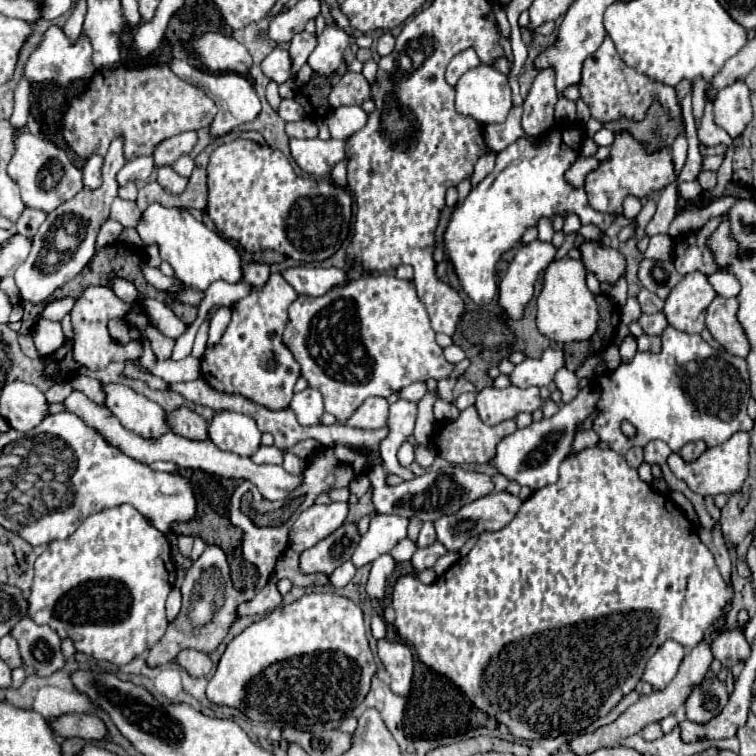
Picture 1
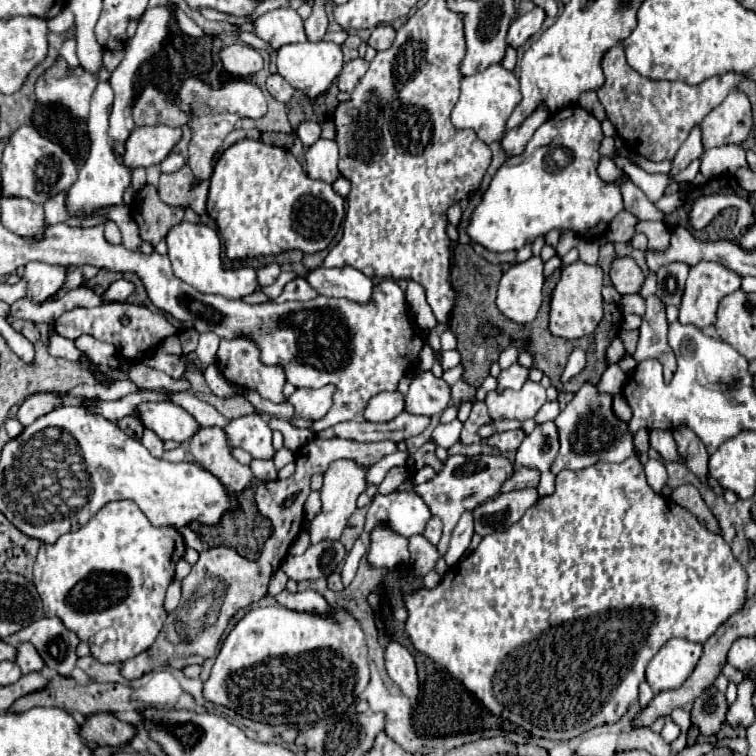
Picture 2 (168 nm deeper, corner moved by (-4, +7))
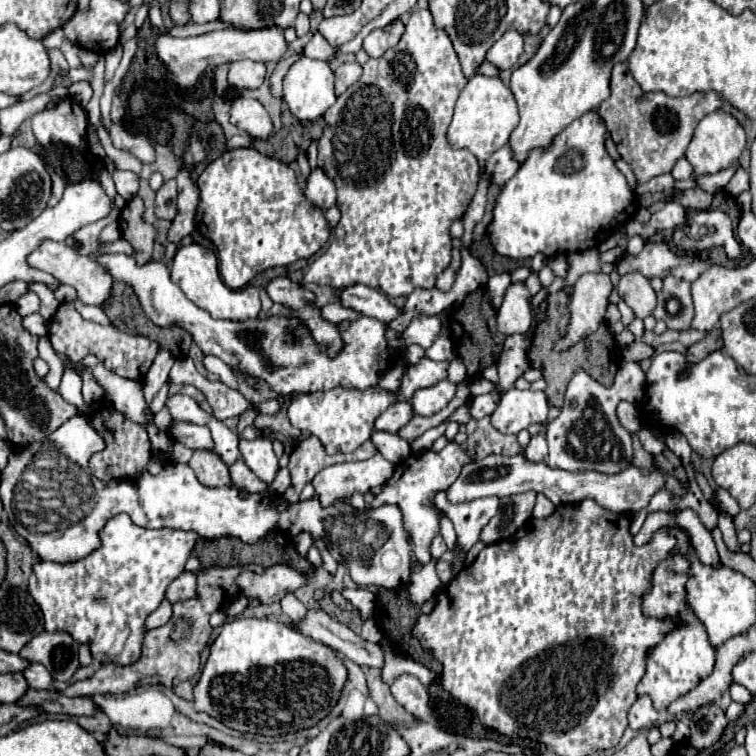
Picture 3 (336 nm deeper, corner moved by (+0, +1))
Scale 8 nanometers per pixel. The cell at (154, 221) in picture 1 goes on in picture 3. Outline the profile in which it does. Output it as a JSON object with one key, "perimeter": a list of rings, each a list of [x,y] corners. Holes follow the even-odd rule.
{"perimeter":[[[199,243],[183,245],[173,261],[171,261],[171,281],[181,287],[181,291],[191,299],[197,307],[205,309],[211,313],[211,317],[217,319],[233,319],[233,321],[243,321],[245,317],[257,317],[261,309],[259,293],[257,287],[245,285],[241,289],[231,289],[223,283],[219,269],[217,269],[217,255],[213,249],[203,247]]]}

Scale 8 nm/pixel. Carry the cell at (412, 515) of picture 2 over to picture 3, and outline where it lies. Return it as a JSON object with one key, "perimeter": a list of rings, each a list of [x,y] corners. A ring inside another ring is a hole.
{"perimeter":[[[447,443],[447,447],[441,449],[439,453],[435,451],[413,453],[411,457],[407,457],[395,467],[393,477],[383,485],[383,491],[371,503],[373,509],[381,505],[397,505],[401,509],[403,527],[413,539],[413,545],[415,545],[413,553],[421,565],[427,565],[431,561],[429,541],[433,541],[433,537],[439,533],[439,519],[437,519],[437,511],[431,507],[431,499],[435,491],[449,487],[457,479],[461,465],[469,463],[473,457],[475,455],[471,451],[463,451],[457,443]]]}

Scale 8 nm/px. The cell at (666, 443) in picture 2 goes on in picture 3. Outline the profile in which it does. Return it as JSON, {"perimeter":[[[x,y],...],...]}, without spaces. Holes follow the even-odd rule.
{"perimeter":[[[717,489],[717,491],[713,491],[713,503],[721,509],[721,511],[727,511],[727,513],[731,513],[731,515],[737,515],[741,509],[739,509],[739,505],[737,505],[737,501],[729,495],[729,491],[725,491],[725,489]]]}

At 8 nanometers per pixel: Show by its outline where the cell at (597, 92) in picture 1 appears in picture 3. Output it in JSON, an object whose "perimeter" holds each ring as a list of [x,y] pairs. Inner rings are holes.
{"perimeter":[[[617,63],[611,73],[611,95],[599,105],[597,113],[605,121],[617,153],[633,167],[637,181],[643,183],[661,173],[671,173],[675,161],[685,155],[697,123],[721,105],[723,99],[715,91],[693,93],[689,97],[669,97],[661,91],[645,93],[629,73],[627,63]]]}

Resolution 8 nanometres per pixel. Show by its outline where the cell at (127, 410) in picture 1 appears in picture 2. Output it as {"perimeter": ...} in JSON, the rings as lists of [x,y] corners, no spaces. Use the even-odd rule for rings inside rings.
{"perimeter":[[[171,401],[141,403],[133,415],[139,417],[145,427],[153,429],[163,441],[189,441],[201,427],[193,415]]]}

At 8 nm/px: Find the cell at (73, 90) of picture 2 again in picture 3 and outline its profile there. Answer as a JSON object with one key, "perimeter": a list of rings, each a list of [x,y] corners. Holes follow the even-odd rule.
{"perimeter":[[[65,97],[53,109],[43,109],[31,117],[33,133],[41,145],[59,143],[71,149],[85,147],[87,115],[83,107],[71,97]]]}

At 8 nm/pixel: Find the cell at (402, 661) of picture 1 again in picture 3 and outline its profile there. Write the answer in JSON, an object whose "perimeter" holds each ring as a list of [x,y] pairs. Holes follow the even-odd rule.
{"perimeter":[[[407,673],[399,675],[391,685],[391,693],[397,699],[397,703],[401,703],[405,711],[411,713],[413,717],[419,717],[419,719],[431,717],[427,687],[417,677]]]}

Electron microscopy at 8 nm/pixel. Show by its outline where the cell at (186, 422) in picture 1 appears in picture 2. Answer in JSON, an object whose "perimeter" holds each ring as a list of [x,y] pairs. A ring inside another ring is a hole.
{"perimeter":[[[201,427],[189,441],[189,449],[193,459],[213,473],[229,491],[241,493],[247,487],[255,487],[251,469],[233,459],[221,427]]]}

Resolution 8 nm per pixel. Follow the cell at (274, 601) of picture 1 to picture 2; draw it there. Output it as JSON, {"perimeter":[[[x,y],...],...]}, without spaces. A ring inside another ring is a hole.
{"perimeter":[[[309,589],[305,593],[289,593],[289,591],[281,591],[279,595],[275,595],[277,603],[293,609],[293,611],[307,611],[307,613],[319,613],[319,615],[329,615],[333,613],[333,607],[325,601],[323,595],[319,595],[317,591]]]}

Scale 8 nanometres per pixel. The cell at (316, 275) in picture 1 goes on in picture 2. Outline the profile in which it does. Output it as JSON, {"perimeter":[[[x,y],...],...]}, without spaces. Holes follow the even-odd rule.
{"perimeter":[[[317,267],[313,273],[309,273],[307,281],[313,289],[319,291],[319,295],[337,299],[343,297],[355,303],[369,303],[375,287],[373,281],[355,267],[343,267],[343,269]]]}

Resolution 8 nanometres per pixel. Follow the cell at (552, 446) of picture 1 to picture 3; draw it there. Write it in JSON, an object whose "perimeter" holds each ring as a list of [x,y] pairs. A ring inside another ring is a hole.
{"perimeter":[[[535,435],[535,437],[531,437],[531,441],[529,441],[529,445],[527,445],[527,449],[525,449],[525,459],[527,461],[531,461],[531,463],[541,463],[541,461],[545,461],[545,457],[547,457],[547,441],[545,441],[545,435]]]}

